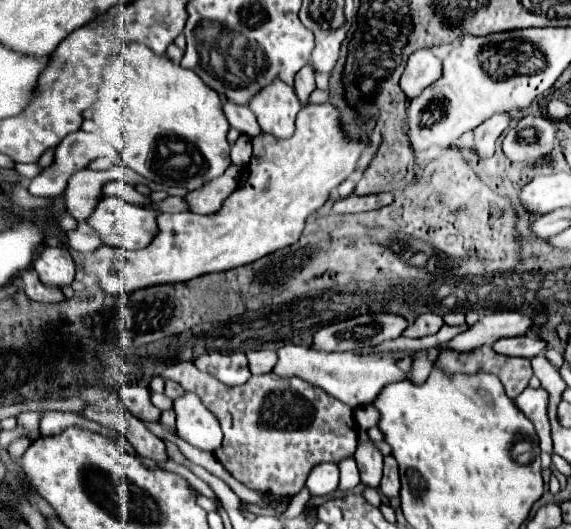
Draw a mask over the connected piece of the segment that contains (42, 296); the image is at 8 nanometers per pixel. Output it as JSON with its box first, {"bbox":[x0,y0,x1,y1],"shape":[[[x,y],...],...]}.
{"bbox":[21,268,65,302],"shape":[[[27,268],[25,272],[21,272],[21,282],[23,282],[23,290],[25,294],[35,300],[35,302],[61,302],[65,296],[59,288],[47,286],[39,280],[37,272],[33,272],[33,268]]]}

